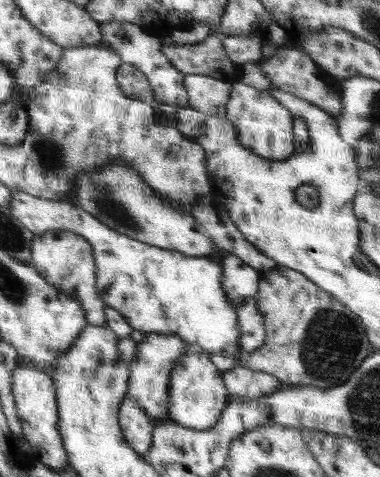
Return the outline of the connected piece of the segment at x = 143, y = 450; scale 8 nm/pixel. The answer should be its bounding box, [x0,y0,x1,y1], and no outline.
[119,393,155,457]

